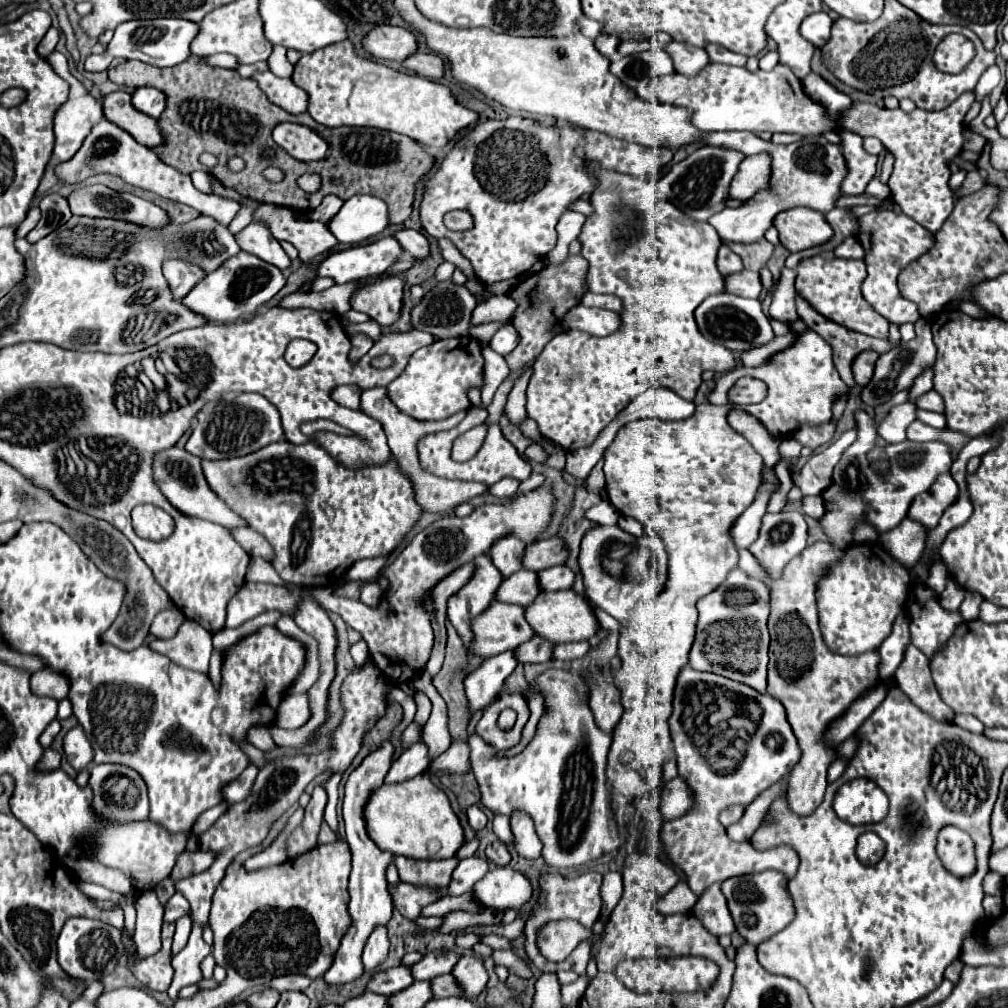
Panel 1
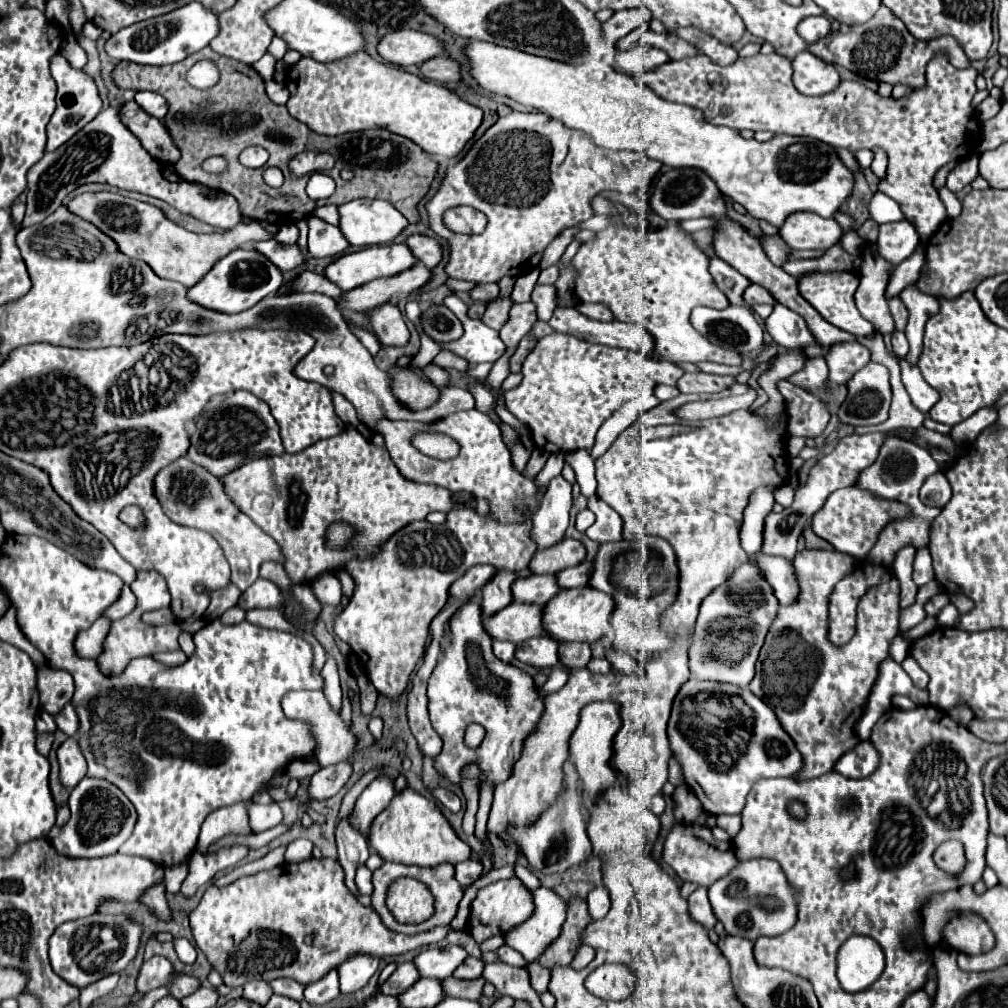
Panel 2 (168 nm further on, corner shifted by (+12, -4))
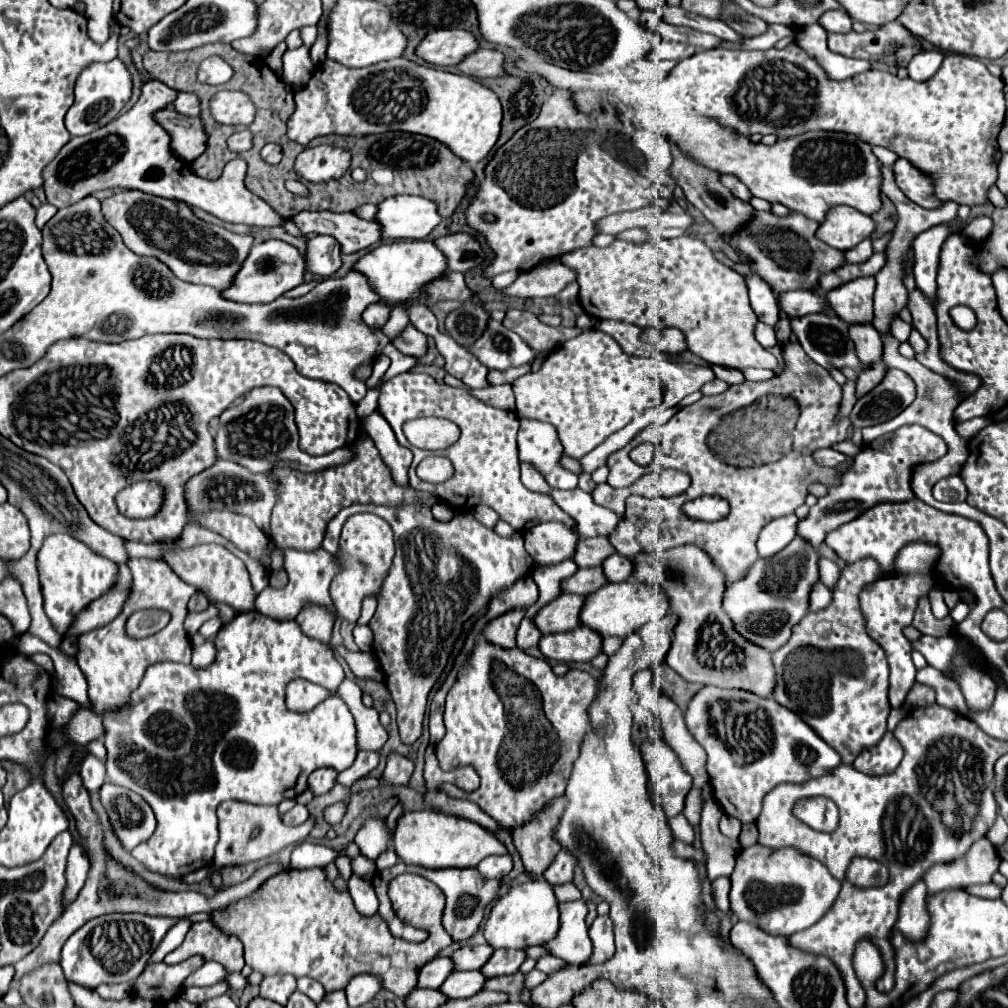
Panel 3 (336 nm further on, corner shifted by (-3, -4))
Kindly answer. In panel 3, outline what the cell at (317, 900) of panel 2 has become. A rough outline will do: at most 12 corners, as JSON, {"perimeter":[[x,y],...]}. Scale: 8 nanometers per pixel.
{"perimeter":[[322,868],[280,872],[212,912],[264,976],[344,990],[380,978],[402,1000],[452,944],[358,914]]}

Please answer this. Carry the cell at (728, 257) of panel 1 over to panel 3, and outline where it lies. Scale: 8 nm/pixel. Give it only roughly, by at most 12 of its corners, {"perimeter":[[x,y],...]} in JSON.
{"perimeter":[[758,274],[748,276],[752,310],[774,326],[780,306],[772,288]]}

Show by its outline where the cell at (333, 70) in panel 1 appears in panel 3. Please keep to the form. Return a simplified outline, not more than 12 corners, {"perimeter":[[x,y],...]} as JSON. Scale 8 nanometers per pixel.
{"perimeter":[[406,58],[326,60],[288,138],[432,136],[476,166],[498,96]]}

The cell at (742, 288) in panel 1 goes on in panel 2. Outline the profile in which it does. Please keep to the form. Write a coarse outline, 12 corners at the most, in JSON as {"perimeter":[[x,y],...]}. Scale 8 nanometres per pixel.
{"perimeter":[[759,284],[745,288],[743,300],[753,304],[775,304],[773,296]]}

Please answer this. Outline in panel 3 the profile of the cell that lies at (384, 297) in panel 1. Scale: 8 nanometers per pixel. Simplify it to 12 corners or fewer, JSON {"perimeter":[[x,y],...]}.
{"perimeter":[[412,324],[392,344],[402,354],[422,358],[428,338]]}

